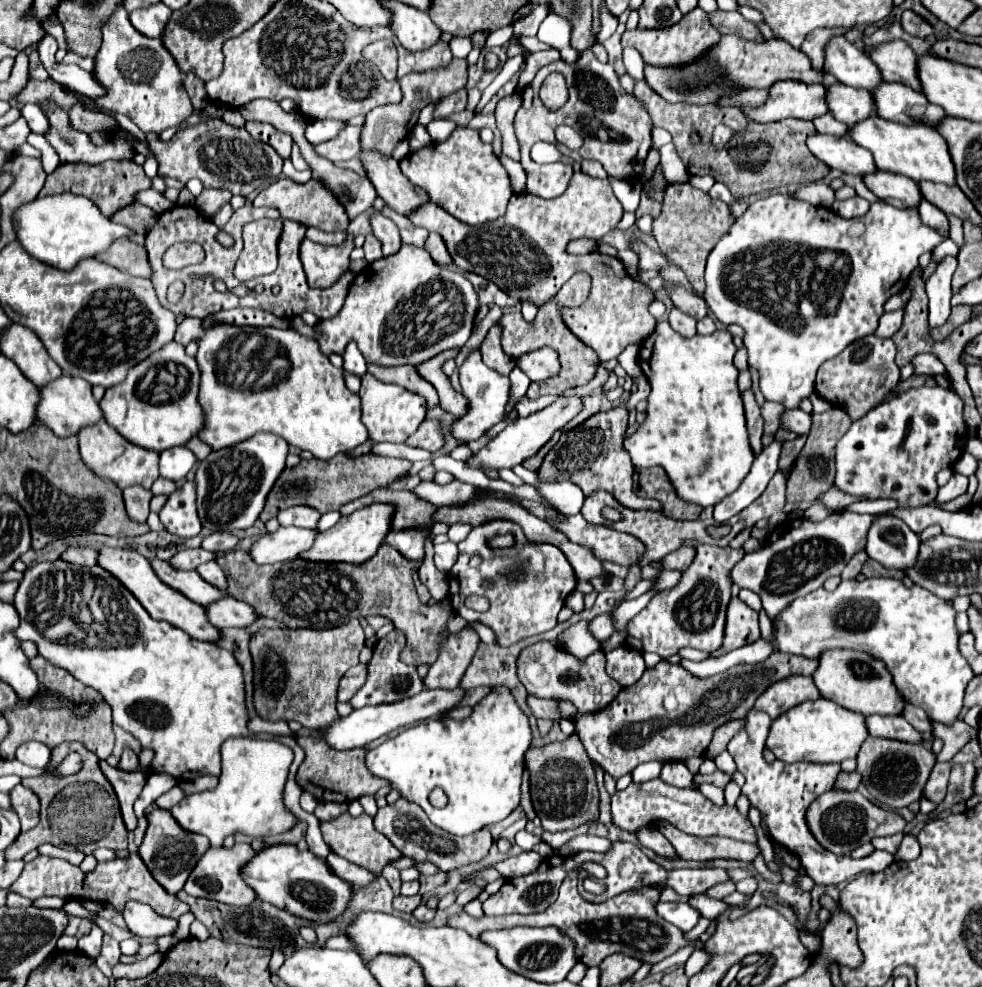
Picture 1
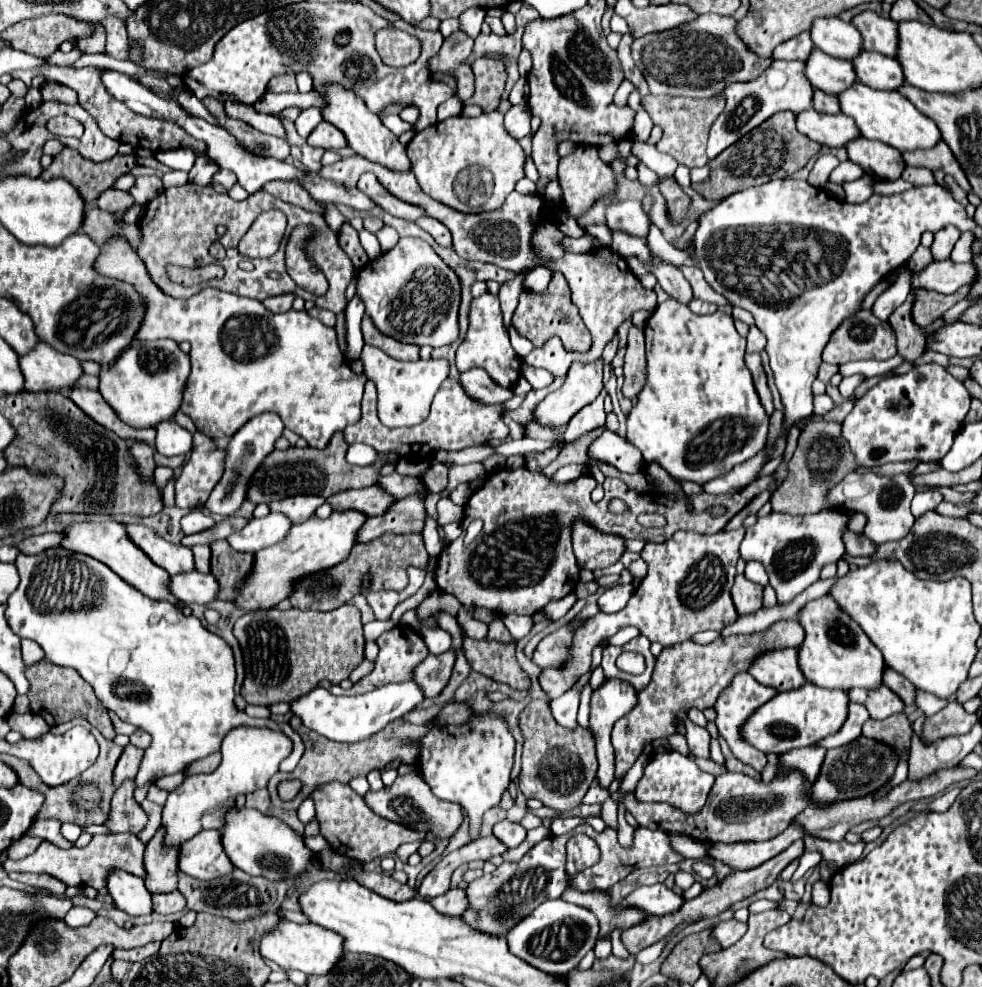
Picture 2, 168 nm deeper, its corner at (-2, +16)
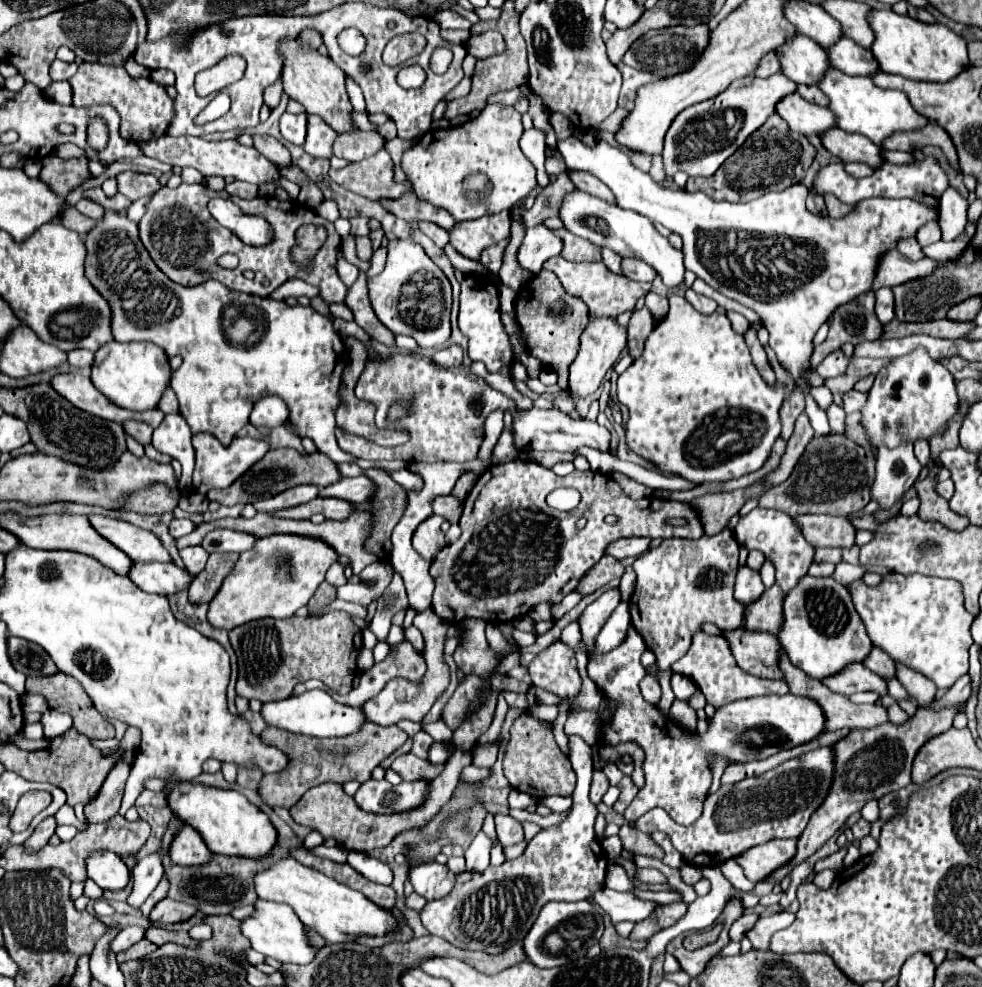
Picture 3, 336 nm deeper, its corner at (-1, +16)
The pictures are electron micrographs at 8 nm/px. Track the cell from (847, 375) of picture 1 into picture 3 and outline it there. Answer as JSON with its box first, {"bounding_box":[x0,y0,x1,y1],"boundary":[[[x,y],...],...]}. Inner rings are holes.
{"bounding_box":[811,292,883,366],"boundary":[[[873,292],[861,294],[855,302],[847,302],[833,312],[833,322],[829,328],[829,336],[823,344],[813,349],[811,364],[817,366],[825,356],[839,350],[843,344],[859,344],[873,342],[883,336],[883,324],[877,320],[875,312],[875,296]]]}

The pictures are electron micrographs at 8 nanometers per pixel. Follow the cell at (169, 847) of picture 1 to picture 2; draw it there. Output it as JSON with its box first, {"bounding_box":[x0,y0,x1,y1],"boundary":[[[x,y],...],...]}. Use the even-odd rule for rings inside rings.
{"bounding_box":[144,830,178,894],"boundary":[[[162,830],[156,832],[156,836],[146,844],[144,852],[144,868],[146,868],[146,888],[150,894],[164,894],[164,892],[174,892],[178,886],[178,850],[174,852],[160,852],[162,844]]]}

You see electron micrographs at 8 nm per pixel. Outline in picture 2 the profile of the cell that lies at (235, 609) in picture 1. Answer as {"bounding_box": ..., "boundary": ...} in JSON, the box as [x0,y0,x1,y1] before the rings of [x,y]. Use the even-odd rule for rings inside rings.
{"bounding_box":[168,570,218,604],"boundary":[[[192,570],[192,572],[170,576],[168,590],[180,602],[208,604],[210,600],[214,600],[214,596],[218,592],[218,582],[210,574]]]}

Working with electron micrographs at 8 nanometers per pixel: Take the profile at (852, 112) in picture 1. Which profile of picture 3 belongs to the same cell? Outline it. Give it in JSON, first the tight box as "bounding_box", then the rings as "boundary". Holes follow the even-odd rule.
{"bounding_box":[777,34,829,86],"boundary":[[[797,34],[777,50],[781,56],[781,72],[795,84],[817,86],[829,70],[827,52],[807,36]]]}

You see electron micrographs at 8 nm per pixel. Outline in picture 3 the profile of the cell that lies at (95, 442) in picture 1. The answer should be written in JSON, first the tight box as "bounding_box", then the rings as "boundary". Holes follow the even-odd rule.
{"bounding_box":[51,374,163,428],"boundary":[[[57,374],[51,380],[51,386],[63,396],[67,398],[73,406],[77,406],[79,410],[85,410],[97,418],[103,420],[113,420],[113,422],[125,422],[125,420],[141,420],[145,424],[149,424],[151,428],[157,428],[163,420],[163,412],[159,408],[149,410],[149,412],[131,412],[125,408],[115,406],[113,402],[109,402],[93,384],[89,378],[81,376],[81,374]]]}

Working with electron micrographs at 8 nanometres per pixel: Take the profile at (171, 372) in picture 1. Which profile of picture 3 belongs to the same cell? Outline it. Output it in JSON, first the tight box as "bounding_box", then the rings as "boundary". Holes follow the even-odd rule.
{"bounding_box":[91,342,171,412],"boundary":[[[109,342],[95,354],[91,372],[93,386],[103,392],[113,404],[133,412],[145,412],[157,408],[163,392],[171,380],[171,366],[165,350],[153,342]]]}

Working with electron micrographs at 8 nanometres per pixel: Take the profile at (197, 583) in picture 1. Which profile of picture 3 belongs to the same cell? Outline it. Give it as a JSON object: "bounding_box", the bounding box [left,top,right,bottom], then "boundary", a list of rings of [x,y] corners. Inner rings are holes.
{"bounding_box":[89,516,173,562],"boundary":[[[89,516],[93,528],[107,538],[111,544],[121,548],[131,560],[145,562],[173,562],[171,554],[163,548],[157,536],[145,532],[145,528],[137,528],[131,522],[109,518],[109,516]]]}

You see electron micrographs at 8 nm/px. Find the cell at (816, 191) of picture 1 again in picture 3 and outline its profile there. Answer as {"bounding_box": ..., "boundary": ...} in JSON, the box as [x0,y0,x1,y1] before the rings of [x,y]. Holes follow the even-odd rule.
{"bounding_box":[845,164,875,178],"boundary":[[[845,164],[845,172],[847,172],[849,176],[853,176],[853,178],[863,178],[863,176],[873,174],[875,170],[869,168],[867,164]]]}

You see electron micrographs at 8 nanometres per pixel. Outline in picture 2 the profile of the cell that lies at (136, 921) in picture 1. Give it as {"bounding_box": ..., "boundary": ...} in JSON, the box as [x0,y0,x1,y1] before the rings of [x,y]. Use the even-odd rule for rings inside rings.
{"bounding_box":[106,870,152,916],"boundary":[[[114,870],[106,876],[106,888],[120,910],[132,916],[144,916],[152,912],[152,896],[142,878],[124,870]]]}

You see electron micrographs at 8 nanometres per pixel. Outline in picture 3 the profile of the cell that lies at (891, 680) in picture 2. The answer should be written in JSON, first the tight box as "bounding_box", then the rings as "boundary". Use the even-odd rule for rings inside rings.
{"bounding_box":[865,646,897,678],"boundary":[[[873,646],[873,650],[871,650],[871,654],[869,654],[869,658],[865,660],[865,666],[871,670],[871,672],[875,672],[875,674],[879,674],[881,678],[895,678],[897,674],[897,668],[895,668],[895,662],[889,658],[889,656],[885,656],[885,652],[883,650],[879,650],[879,648],[875,648]]]}

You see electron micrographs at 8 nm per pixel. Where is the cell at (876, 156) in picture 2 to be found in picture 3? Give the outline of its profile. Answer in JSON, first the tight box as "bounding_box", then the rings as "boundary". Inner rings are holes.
{"bounding_box":[821,128,885,170],"boundary":[[[833,128],[821,134],[821,140],[823,140],[823,146],[833,156],[839,156],[843,162],[861,162],[861,164],[873,166],[875,170],[881,168],[881,164],[885,164],[881,146],[873,144],[871,140],[865,140],[865,136],[857,136],[841,128]]]}

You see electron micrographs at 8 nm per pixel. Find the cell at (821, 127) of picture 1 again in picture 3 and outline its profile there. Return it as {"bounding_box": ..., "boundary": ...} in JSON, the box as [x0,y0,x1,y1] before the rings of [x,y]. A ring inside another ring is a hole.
{"bounding_box":[797,86,829,106],"boundary":[[[799,86],[797,92],[807,100],[807,102],[813,102],[813,104],[819,104],[819,106],[829,106],[829,100],[827,96],[821,92],[821,88],[817,86]]]}

